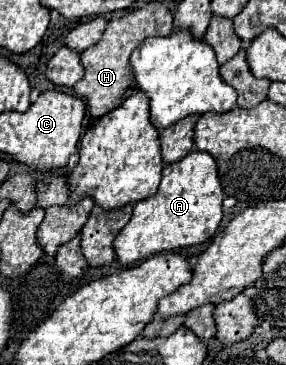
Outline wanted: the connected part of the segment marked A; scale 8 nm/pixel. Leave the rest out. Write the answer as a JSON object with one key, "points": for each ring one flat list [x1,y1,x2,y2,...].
{"points":[[194,148,188,156,164,168,156,194,148,196,148,200,140,200,140,204,134,204,130,222,114,240,114,250,120,264,130,266,150,258,152,254,178,250,208,240,222,220,222,200,224,190,218,180,216,162,206,152]]}

